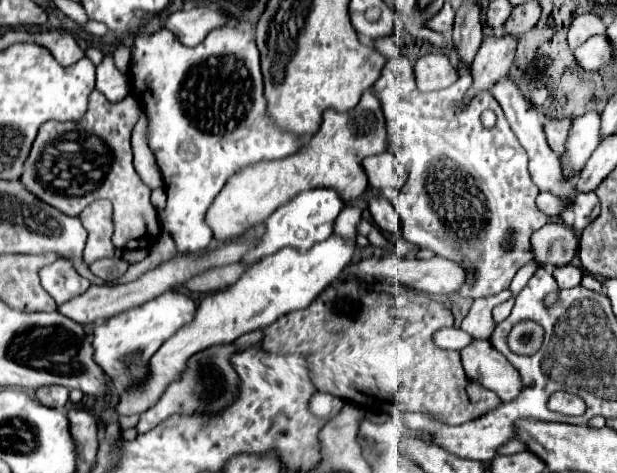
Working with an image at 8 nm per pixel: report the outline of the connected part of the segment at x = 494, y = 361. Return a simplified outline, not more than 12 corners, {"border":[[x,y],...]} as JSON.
{"border":[[473,340],[461,352],[467,376],[515,400],[517,370],[489,344]]}

